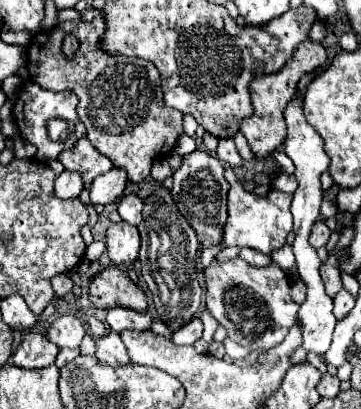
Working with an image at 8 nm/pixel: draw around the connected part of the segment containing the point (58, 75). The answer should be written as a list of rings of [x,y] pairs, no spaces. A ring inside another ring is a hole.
[[[94,18],[92,22],[64,22],[52,30],[42,30],[34,36],[34,40],[28,46],[28,72],[30,78],[40,84],[46,90],[72,90],[80,104],[78,104],[78,118],[88,130],[88,140],[112,160],[114,166],[124,168],[128,172],[130,182],[142,182],[152,168],[152,160],[166,156],[174,146],[176,140],[182,134],[182,112],[168,108],[162,100],[160,90],[160,74],[152,62],[140,60],[140,58],[126,58],[126,56],[110,56],[102,54],[96,48],[98,38],[104,34],[104,20]],[[66,34],[72,34],[78,38],[80,46],[74,54],[74,58],[66,60],[62,52],[62,38]]]

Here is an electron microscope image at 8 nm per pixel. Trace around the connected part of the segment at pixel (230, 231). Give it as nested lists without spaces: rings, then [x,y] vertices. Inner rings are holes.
[[[226,168],[226,180],[230,182],[228,194],[228,220],[224,224],[224,244],[226,246],[240,246],[240,248],[254,248],[264,254],[272,254],[274,250],[286,244],[286,236],[292,230],[292,194],[270,190],[268,196],[258,196],[254,192],[246,192],[244,186],[236,180],[232,168]]]

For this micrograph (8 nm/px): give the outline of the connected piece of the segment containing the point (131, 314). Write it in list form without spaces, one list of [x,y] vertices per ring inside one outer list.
[[[112,308],[112,310],[108,310],[106,320],[114,332],[150,328],[150,324],[152,324],[152,318],[146,312],[136,312],[130,308]]]

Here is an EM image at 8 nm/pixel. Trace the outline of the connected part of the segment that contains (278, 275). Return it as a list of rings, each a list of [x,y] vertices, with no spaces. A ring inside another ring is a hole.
[[[240,256],[232,260],[212,260],[212,264],[204,268],[204,276],[206,276],[206,308],[228,330],[228,338],[236,340],[238,344],[250,350],[272,348],[278,346],[286,338],[288,330],[294,326],[296,312],[300,306],[292,302],[288,276],[276,262],[272,262],[266,268],[256,268],[244,262]]]

